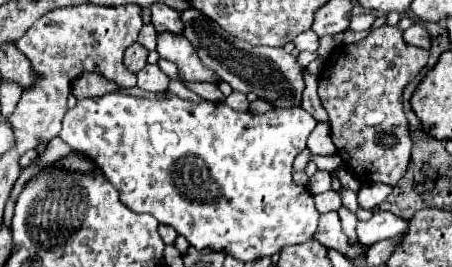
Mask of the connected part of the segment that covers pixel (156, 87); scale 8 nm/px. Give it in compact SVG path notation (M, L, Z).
M146 64L138 74L138 88L146 92L164 92L168 90L170 78L158 68L158 64Z

